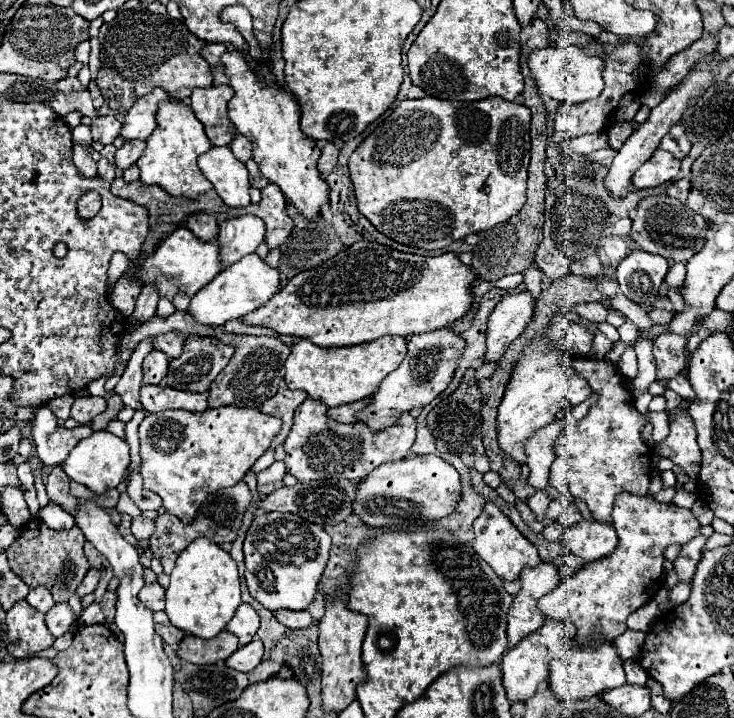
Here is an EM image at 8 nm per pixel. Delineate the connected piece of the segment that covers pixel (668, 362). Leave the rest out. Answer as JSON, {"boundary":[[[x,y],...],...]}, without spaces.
{"boundary":[[[662,334],[654,340],[656,380],[670,380],[680,374],[686,366],[686,336]]]}

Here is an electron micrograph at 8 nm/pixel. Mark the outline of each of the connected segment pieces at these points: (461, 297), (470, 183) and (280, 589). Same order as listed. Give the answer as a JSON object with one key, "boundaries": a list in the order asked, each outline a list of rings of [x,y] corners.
{"boundaries":[[[[362,240],[336,258],[296,274],[268,306],[244,316],[242,322],[308,338],[324,348],[366,344],[386,334],[408,338],[460,320],[472,304],[472,280],[472,270],[454,252],[430,258]]],[[[424,96],[400,102],[352,152],[348,170],[358,210],[380,234],[406,246],[440,250],[468,234],[510,220],[526,202],[528,162],[530,110],[526,106],[496,96],[480,102],[448,102]]],[[[268,512],[252,520],[244,540],[244,578],[246,586],[268,610],[306,610],[318,590],[318,580],[328,562],[328,532],[296,514]]]]}

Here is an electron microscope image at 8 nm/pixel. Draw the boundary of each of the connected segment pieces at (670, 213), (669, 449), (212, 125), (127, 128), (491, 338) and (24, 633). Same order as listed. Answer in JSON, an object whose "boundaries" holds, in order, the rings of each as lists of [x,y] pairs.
{"boundaries":[[[[662,194],[662,196],[648,196],[648,198],[640,200],[638,214],[632,222],[630,238],[638,244],[640,250],[664,256],[670,262],[686,264],[688,258],[704,246],[706,230],[708,230],[708,220],[704,220],[704,218],[700,218],[700,214],[694,214],[692,210],[688,210],[680,200],[674,200],[666,194]]],[[[674,410],[670,422],[670,436],[656,444],[654,448],[662,458],[670,458],[678,464],[690,480],[698,480],[702,454],[696,442],[696,428],[692,426],[692,418],[688,418],[686,410]]],[[[230,86],[196,88],[190,96],[196,118],[204,124],[212,146],[228,146],[236,134],[236,126],[228,118],[228,102],[234,96]]],[[[154,88],[146,96],[138,98],[134,102],[134,106],[124,114],[124,124],[122,124],[120,136],[124,140],[132,140],[132,138],[146,140],[152,134],[152,130],[156,128],[156,106],[158,106],[158,102],[168,100],[168,98],[170,96],[160,88]]],[[[516,292],[516,294],[506,294],[492,314],[488,316],[488,328],[486,328],[486,356],[484,362],[498,362],[504,356],[504,350],[510,346],[514,338],[518,338],[526,324],[532,318],[534,310],[534,300],[530,294]]],[[[26,600],[14,604],[6,614],[8,626],[8,652],[14,658],[28,658],[40,650],[54,644],[52,634],[48,634],[44,614],[34,610]]]]}

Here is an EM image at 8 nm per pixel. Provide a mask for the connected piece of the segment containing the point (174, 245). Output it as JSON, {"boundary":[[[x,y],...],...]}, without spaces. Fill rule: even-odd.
{"boundary":[[[176,228],[160,246],[154,250],[152,258],[140,262],[140,278],[144,278],[144,284],[156,282],[160,296],[174,298],[176,290],[182,290],[190,296],[194,296],[200,288],[204,288],[208,282],[212,282],[222,270],[220,262],[220,246],[218,242],[200,242],[190,230],[186,228]]]}

